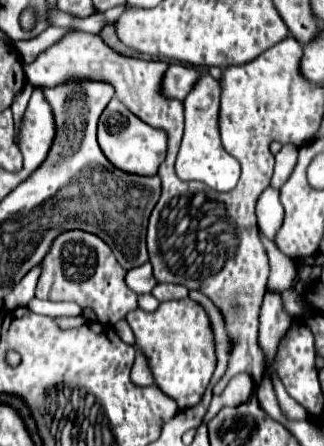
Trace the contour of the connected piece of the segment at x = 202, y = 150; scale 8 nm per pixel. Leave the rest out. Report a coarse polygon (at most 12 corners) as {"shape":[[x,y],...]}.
{"shape":[[204,73],[184,99],[176,159],[184,181],[230,191],[240,163],[220,143],[220,83]]}

